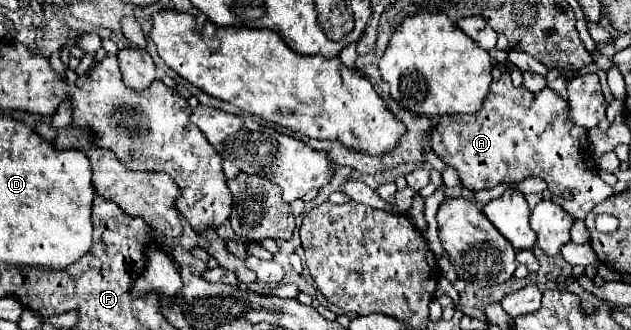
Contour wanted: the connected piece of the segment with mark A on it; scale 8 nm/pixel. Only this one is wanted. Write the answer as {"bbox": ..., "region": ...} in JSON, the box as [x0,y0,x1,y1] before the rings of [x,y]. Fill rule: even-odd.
{"bbox":[431,73,613,219],"region":[[[503,73],[499,81],[491,83],[491,89],[485,97],[481,111],[463,117],[461,115],[441,117],[437,129],[431,133],[431,151],[445,165],[453,167],[459,173],[461,185],[469,191],[491,189],[499,183],[519,183],[527,177],[541,177],[549,185],[551,201],[561,205],[575,219],[585,219],[595,205],[603,203],[607,197],[613,195],[613,187],[609,187],[597,173],[595,161],[589,151],[587,131],[583,127],[573,125],[567,113],[569,113],[567,101],[563,101],[561,95],[557,95],[549,87],[541,89],[539,93],[531,93],[523,85],[513,87],[509,73]],[[565,191],[573,193],[569,201],[563,199]]]}

